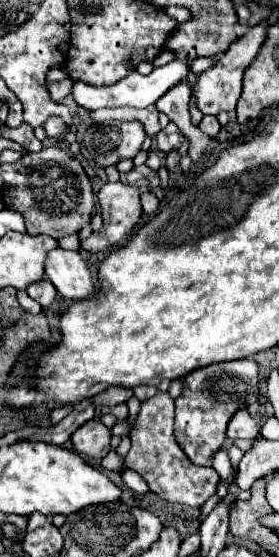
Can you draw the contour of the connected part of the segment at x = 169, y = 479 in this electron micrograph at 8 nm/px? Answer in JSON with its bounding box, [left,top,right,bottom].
[125,391,219,507]

